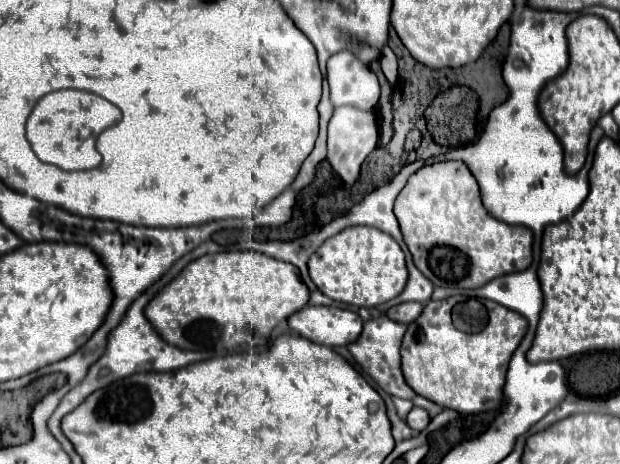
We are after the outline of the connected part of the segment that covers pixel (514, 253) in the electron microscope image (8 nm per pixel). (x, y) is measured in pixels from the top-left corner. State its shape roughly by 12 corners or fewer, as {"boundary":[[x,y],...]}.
{"boundary":[[467,164],[417,170],[395,202],[415,266],[481,288],[533,262]]}

